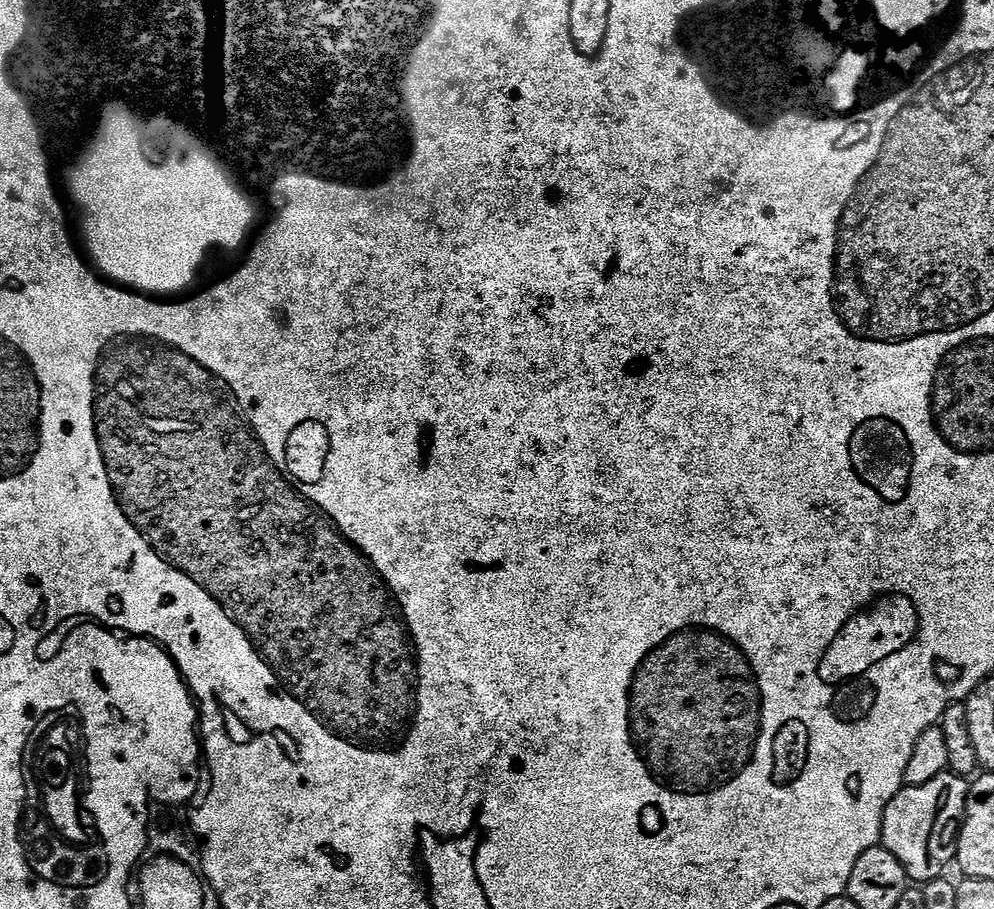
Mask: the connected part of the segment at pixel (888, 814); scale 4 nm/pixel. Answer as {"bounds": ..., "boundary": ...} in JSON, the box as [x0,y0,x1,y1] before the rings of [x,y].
{"bounds":[880,771,969,881],"boundary":[[[946,771],[922,786],[901,788],[900,793],[890,802],[890,806],[886,806],[880,831],[882,846],[886,850],[890,850],[890,854],[894,854],[894,858],[898,858],[898,862],[902,862],[909,881],[938,880],[946,862],[956,859],[956,847],[960,841],[960,827],[964,824],[964,815],[968,805],[969,787],[969,781],[965,777],[956,776],[953,772]]]}

